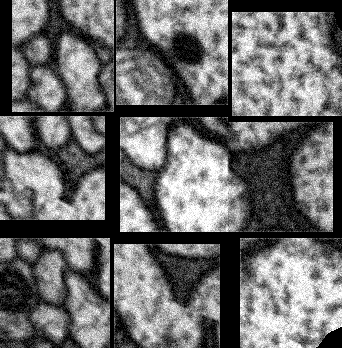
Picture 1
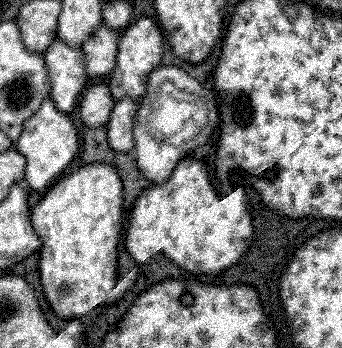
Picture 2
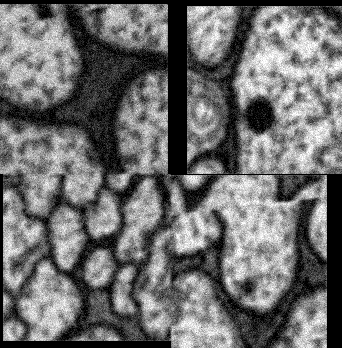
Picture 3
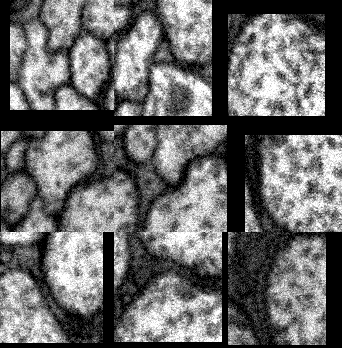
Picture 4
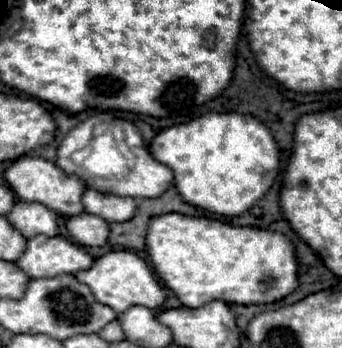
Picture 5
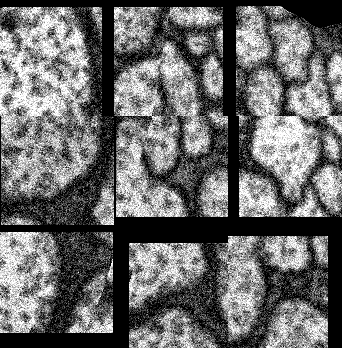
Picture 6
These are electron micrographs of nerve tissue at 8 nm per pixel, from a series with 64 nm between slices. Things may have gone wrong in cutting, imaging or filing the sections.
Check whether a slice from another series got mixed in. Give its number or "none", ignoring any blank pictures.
none

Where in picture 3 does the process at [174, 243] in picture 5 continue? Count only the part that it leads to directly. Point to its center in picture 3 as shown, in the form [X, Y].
[261, 213]

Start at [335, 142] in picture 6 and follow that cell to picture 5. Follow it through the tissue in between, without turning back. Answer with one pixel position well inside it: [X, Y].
[113, 333]

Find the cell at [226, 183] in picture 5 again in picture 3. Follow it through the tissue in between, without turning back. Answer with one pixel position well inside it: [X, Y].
[30, 57]

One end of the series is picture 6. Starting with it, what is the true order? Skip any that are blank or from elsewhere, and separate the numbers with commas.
6, 4, 3, 1, 2, 5

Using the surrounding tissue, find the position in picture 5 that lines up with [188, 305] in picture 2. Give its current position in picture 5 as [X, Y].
[309, 183]

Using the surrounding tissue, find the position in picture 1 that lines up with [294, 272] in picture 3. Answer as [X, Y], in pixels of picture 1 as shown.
[169, 283]

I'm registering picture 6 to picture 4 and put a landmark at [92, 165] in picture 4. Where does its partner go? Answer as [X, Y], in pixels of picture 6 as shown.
[255, 153]

